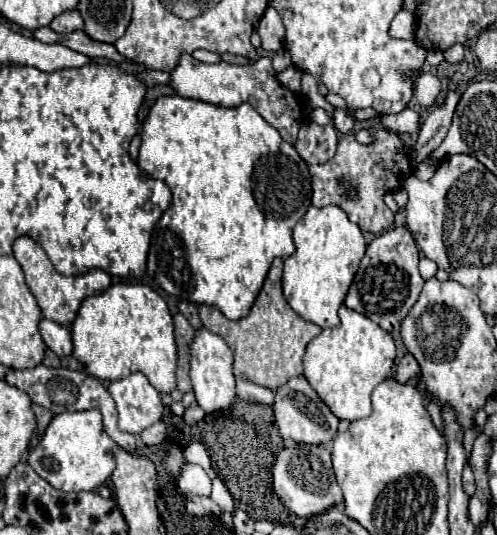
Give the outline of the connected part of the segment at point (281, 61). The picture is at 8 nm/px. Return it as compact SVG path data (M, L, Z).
M285 49L277 51L277 53L275 53L275 57L273 57L273 67L275 67L275 71L279 73L279 71L287 69L289 65L291 65L291 57L289 57L289 53L287 53Z

